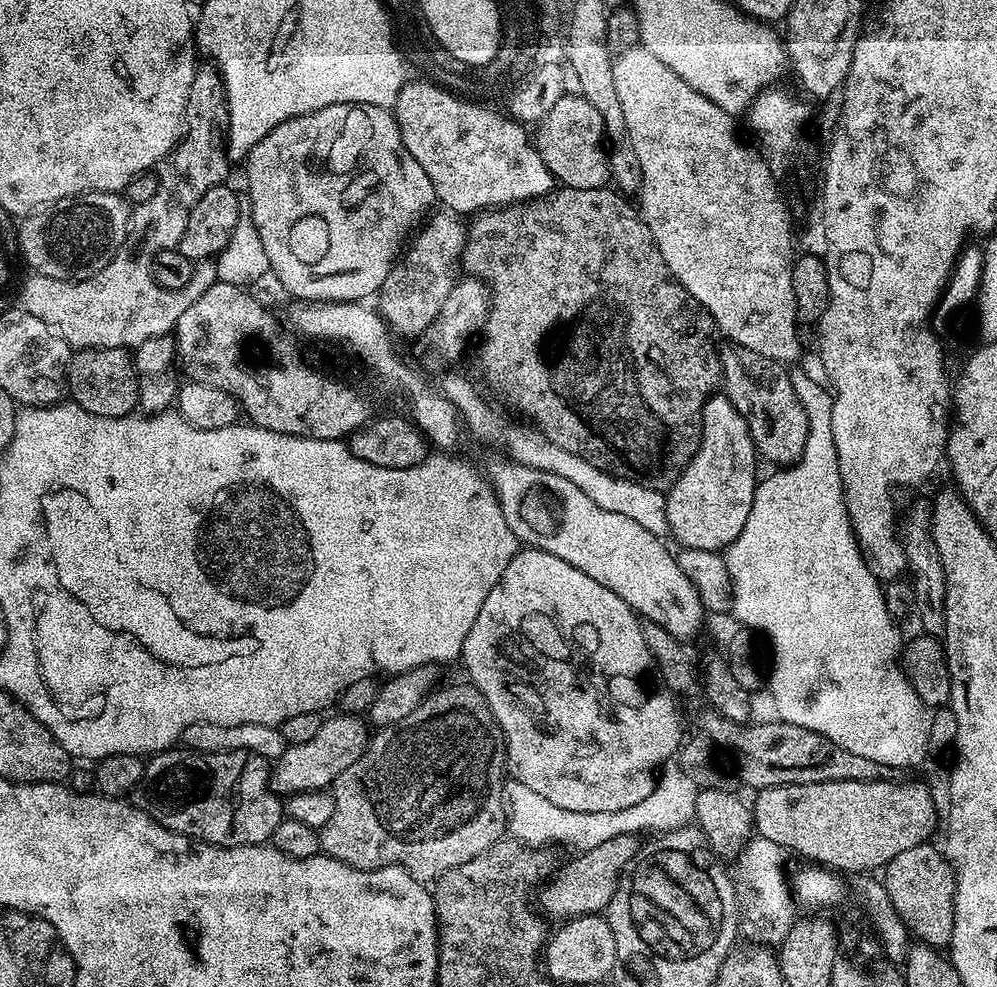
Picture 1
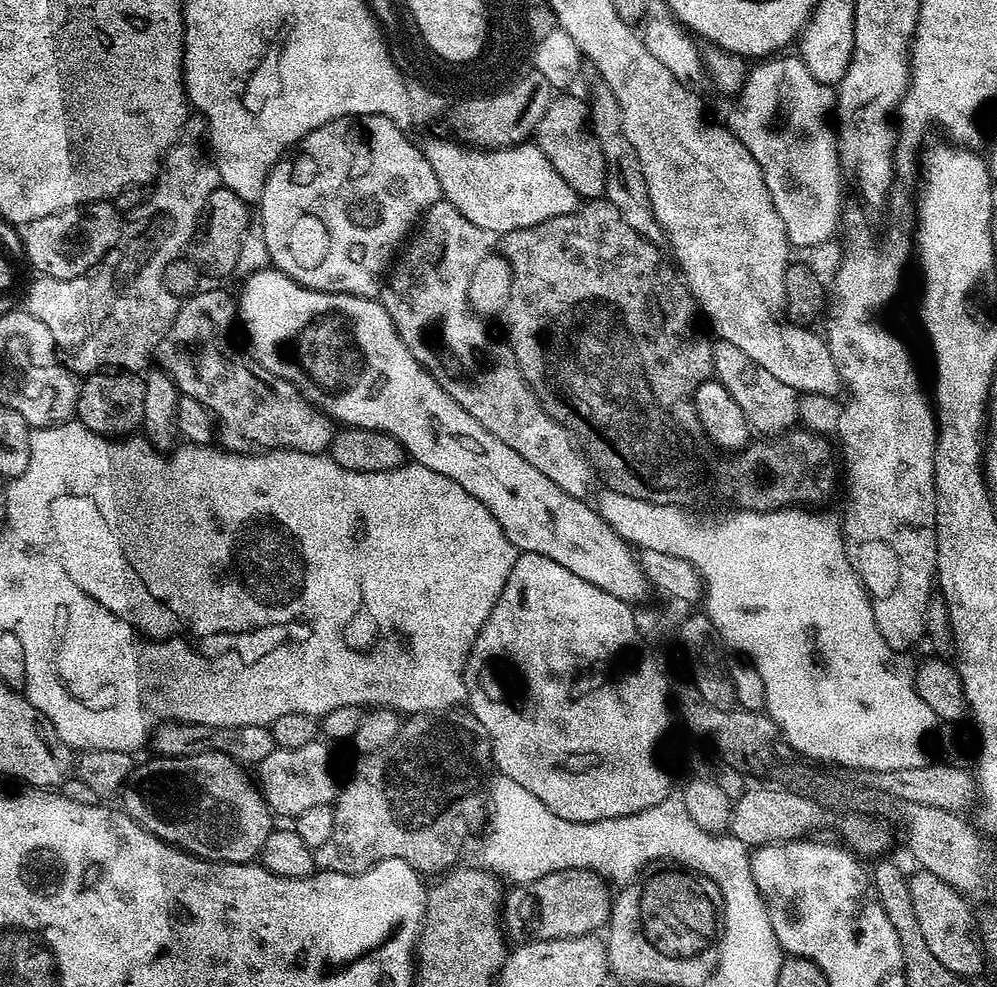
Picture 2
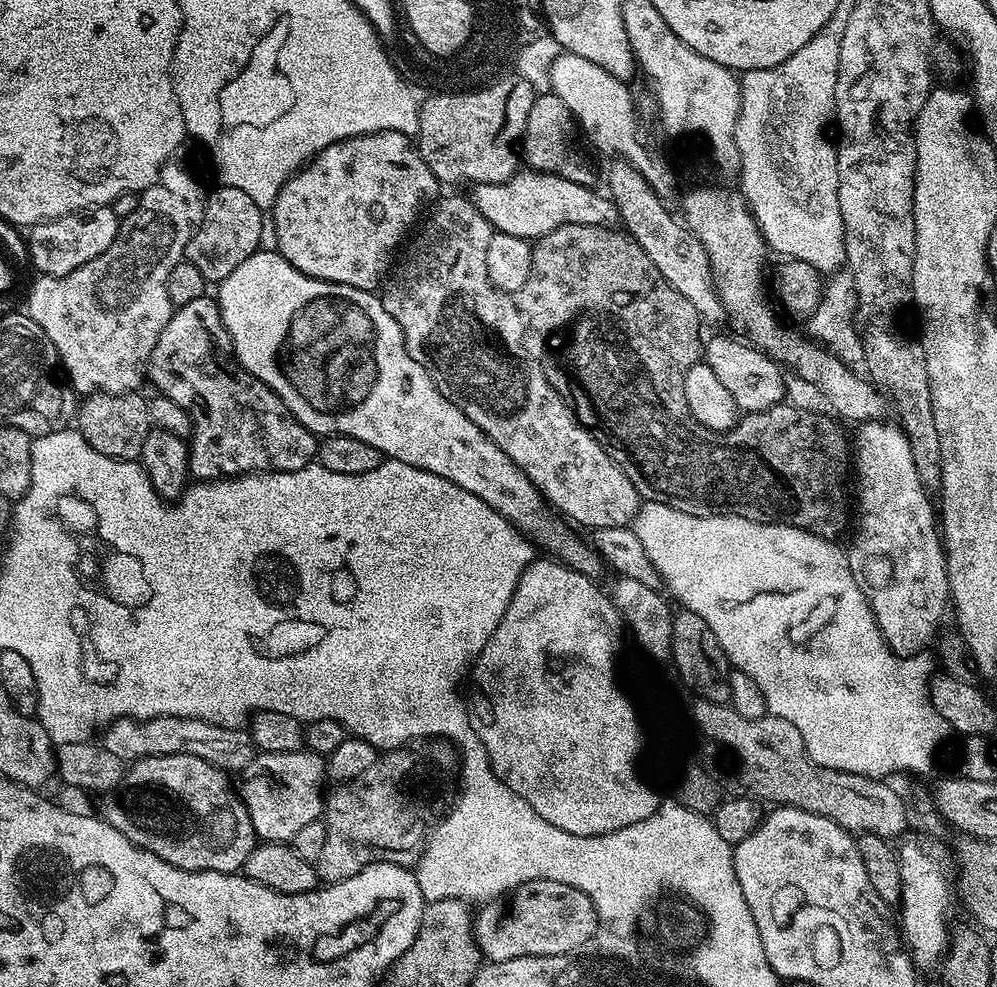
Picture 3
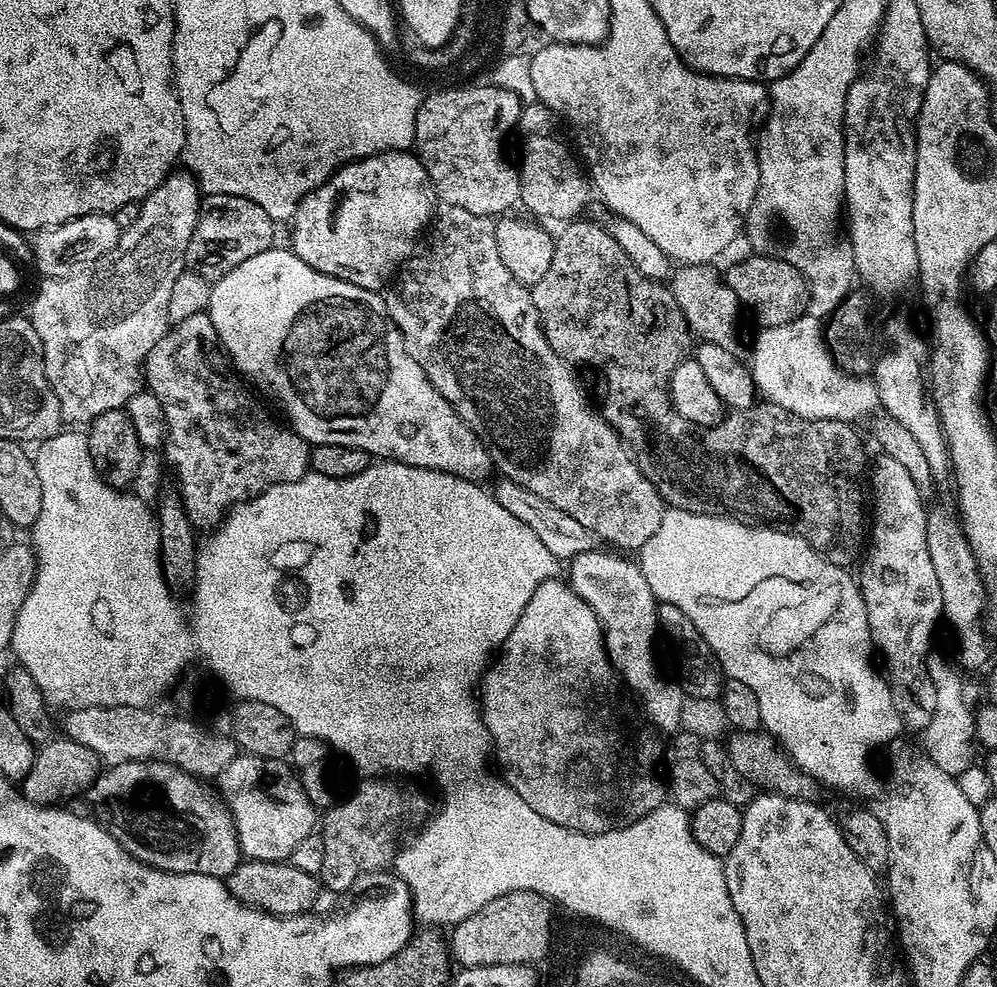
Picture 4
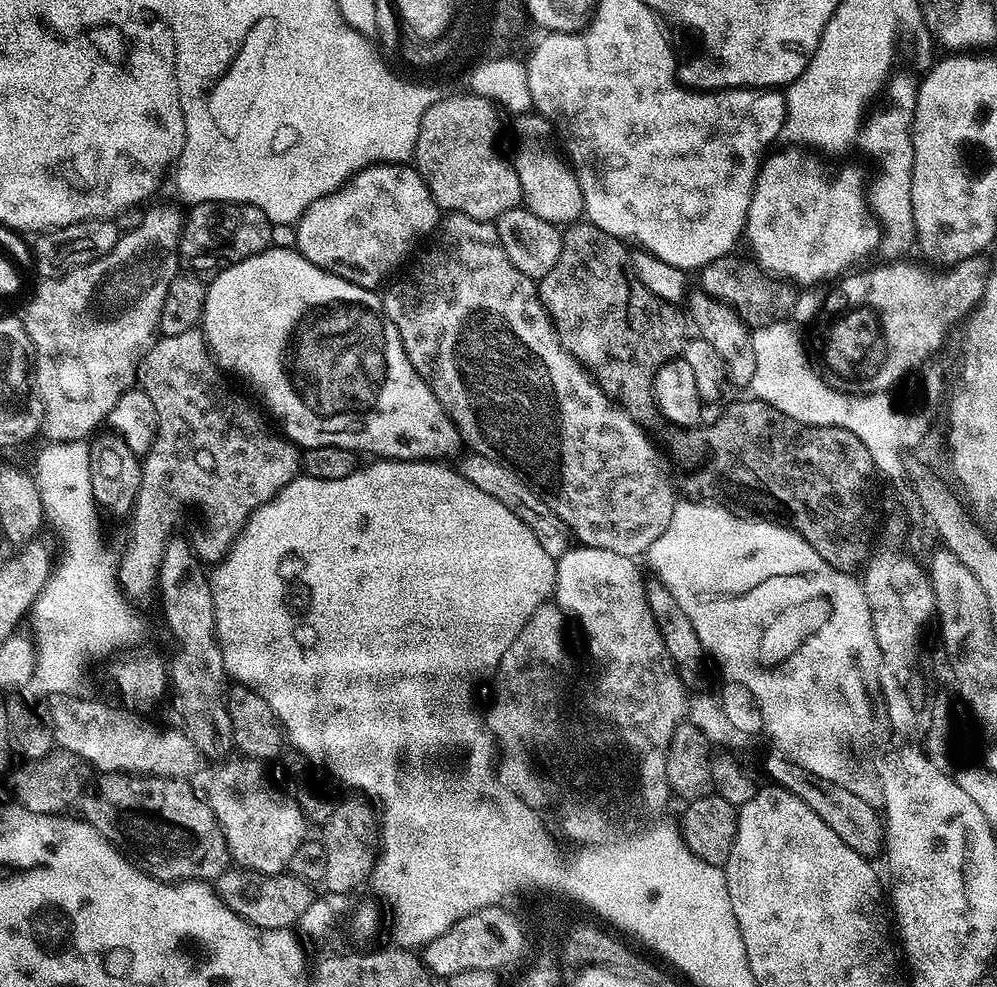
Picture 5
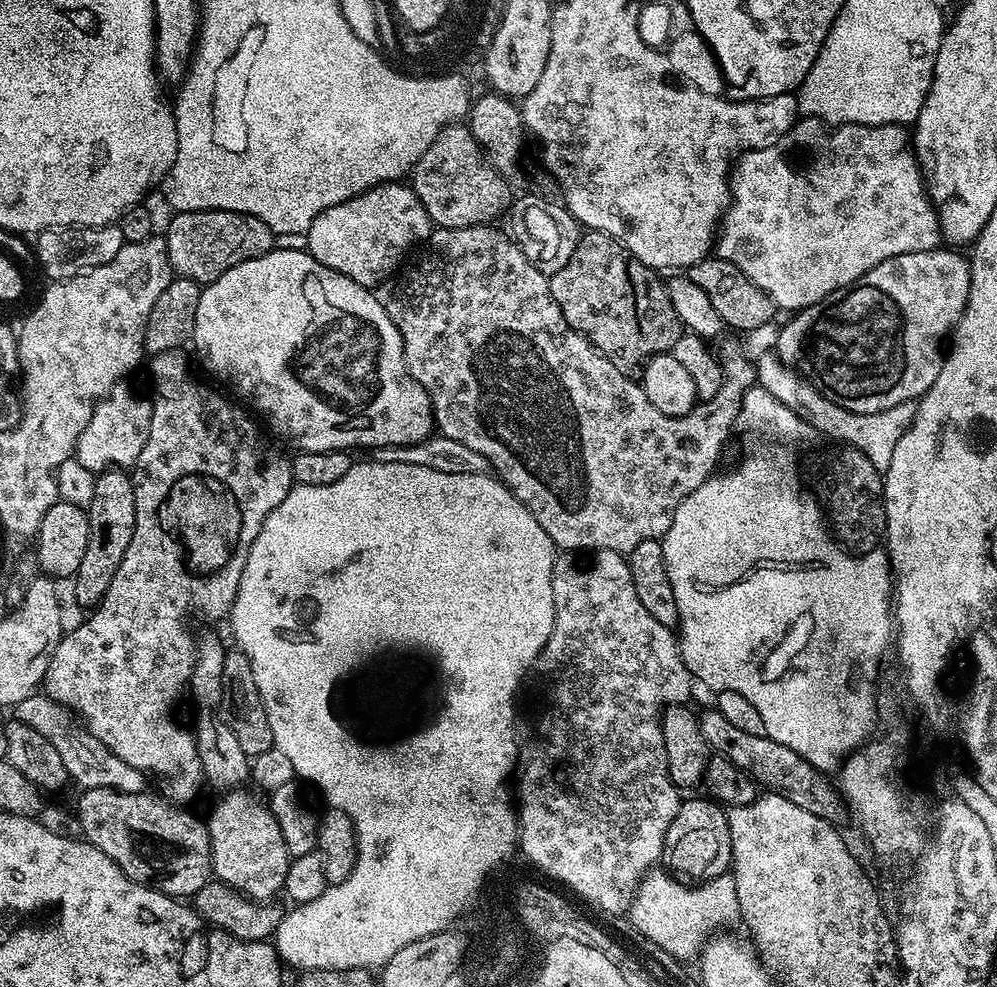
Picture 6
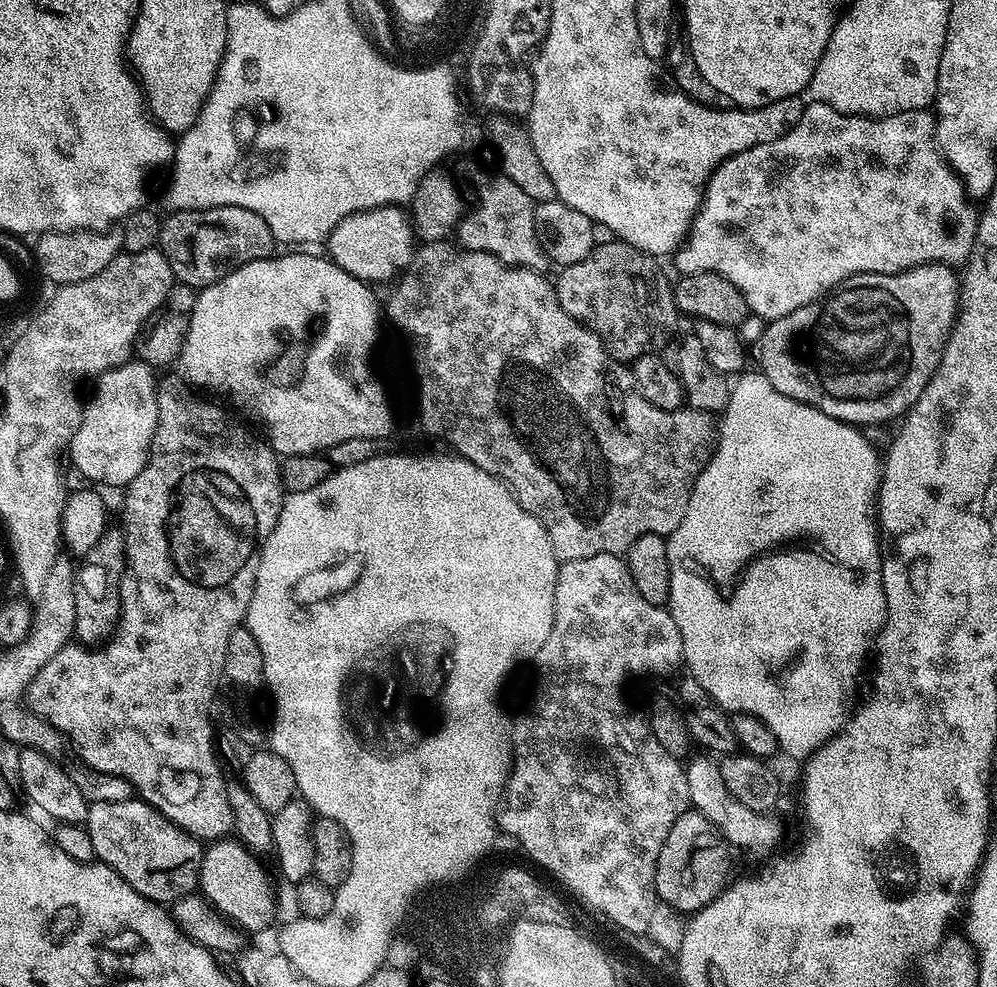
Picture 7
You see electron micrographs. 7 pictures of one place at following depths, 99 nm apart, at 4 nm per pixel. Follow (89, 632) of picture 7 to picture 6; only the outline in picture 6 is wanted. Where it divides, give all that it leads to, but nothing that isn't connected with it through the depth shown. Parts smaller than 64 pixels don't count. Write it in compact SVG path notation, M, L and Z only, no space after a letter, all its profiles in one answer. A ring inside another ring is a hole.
M109 468L99 473L96 476L96 485L92 488L92 501L86 505L86 511L90 538L86 558L82 558L82 566L74 583L76 583L77 602L96 606L110 590L110 582L114 582L114 574L122 566L122 558L126 558L126 546L130 546L130 538L134 534L135 479L127 471L119 468Z

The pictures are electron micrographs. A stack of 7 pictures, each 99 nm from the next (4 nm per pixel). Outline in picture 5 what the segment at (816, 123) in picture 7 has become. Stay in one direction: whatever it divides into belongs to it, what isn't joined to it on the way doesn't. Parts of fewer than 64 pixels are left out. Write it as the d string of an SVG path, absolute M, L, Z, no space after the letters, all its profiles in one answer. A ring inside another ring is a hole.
M804 146L788 147L792 148L773 151L761 163L760 173L756 175L748 221L744 227L746 244L748 240L748 248L752 251L751 259L769 276L792 286L835 281L855 269L859 265L856 263L866 259L875 248L877 251L881 247L881 224L870 207L864 176L854 165L848 164L832 172L831 166L820 157L823 155Z

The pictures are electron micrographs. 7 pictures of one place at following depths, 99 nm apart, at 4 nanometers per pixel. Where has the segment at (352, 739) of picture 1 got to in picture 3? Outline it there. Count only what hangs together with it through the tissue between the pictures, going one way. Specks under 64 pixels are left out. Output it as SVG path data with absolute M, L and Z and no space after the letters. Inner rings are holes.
M301 750L290 754L257 754L250 766L238 773L238 791L250 814L250 822L254 822L257 837L269 844L286 844L292 841L298 830L303 830L308 823L321 819L326 803L325 793L320 793L320 787L324 782L326 783L326 760L323 755L316 752Z

